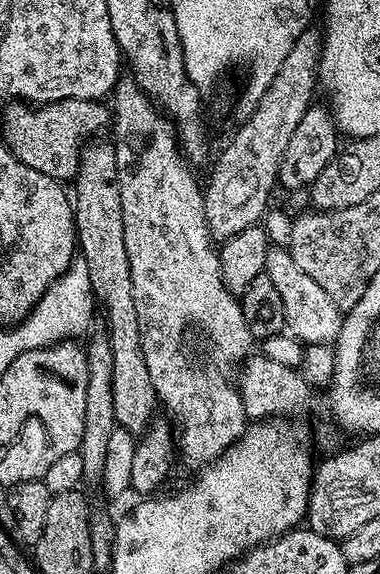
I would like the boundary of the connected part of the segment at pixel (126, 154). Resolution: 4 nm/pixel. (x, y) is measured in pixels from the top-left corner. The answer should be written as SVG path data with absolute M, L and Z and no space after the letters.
M119 78L117 87L112 92L112 142L116 153L116 169L120 177L120 205L122 206L122 216L124 217L124 245L128 249L128 265L132 269L132 293L136 301L136 317L140 317L140 337L142 338L142 348L144 349L144 365L148 365L148 377L152 377L154 394L157 400L170 410L169 418L176 428L176 443L180 448L180 459L193 469L201 469L208 463L213 463L215 459L222 456L223 451L238 440L246 432L248 426L248 416L242 404L242 395L236 386L236 369L241 368L242 364L250 358L252 348L256 343L253 335L248 329L248 321L244 321L241 302L224 285L222 280L222 266L218 260L215 240L208 229L208 221L204 213L204 191L194 180L191 164L182 153L182 148L178 145L178 133L174 130L174 124L159 108L155 100L143 88L134 82L133 78Z

